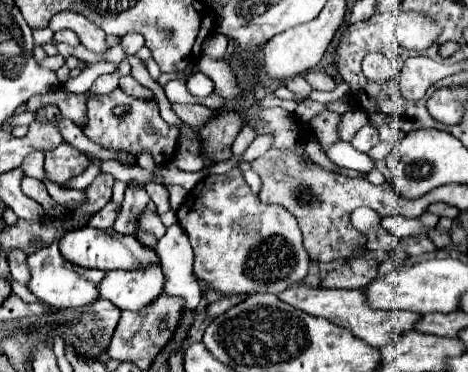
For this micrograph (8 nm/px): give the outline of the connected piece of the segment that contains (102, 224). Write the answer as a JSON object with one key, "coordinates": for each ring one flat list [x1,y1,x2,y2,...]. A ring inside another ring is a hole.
{"coordinates":[[107,202,107,206,103,210,99,210,87,224,91,228,99,228,99,230,111,230,115,220,117,220,117,210,119,210,119,204,117,202]]}

